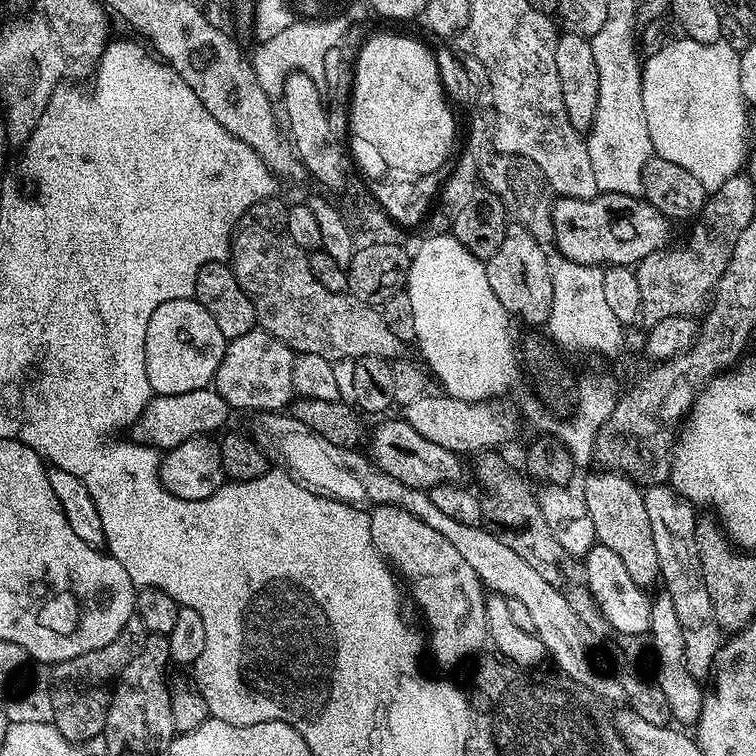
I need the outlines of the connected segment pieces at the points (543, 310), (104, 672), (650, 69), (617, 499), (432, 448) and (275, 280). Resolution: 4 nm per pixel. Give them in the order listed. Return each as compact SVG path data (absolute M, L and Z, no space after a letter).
M509 223L506 234L502 238L502 246L498 246L498 254L486 261L490 290L494 290L498 302L502 302L509 317L525 320L528 326L547 325L550 306L554 302L554 286L552 285L552 265L545 245L539 244L522 225Z
M132 615L122 626L118 638L114 642L106 642L98 650L90 650L90 654L82 654L78 658L70 658L66 662L55 665L51 669L52 686L50 685L50 703L53 708L51 723L56 725L67 740L73 742L89 742L101 735L108 717L109 688L121 674L138 658L138 650L146 642L150 634L146 626L142 626L142 618Z
M687 38L675 40L643 61L640 77L642 110L646 114L646 127L650 130L655 155L666 162L674 162L674 166L682 166L682 170L690 170L708 194L716 192L726 178L737 175L745 167L744 136L749 135L750 112L742 94L740 57L730 45L723 42L694 42Z
M595 470L584 480L582 495L594 522L594 534L602 546L610 546L622 558L630 578L645 590L660 580L658 554L654 551L654 533L650 530L650 517L646 514L643 491L635 480L615 470Z
M406 419L383 420L379 421L381 424L373 432L371 429L366 440L366 452L372 463L390 474L390 478L398 478L402 486L410 486L423 492L428 492L439 484L457 484L463 481L463 459L457 453L447 450L446 446L438 446L438 442L422 438L422 434L418 434L418 430L414 430L414 426L410 426Z
M280 198L263 200L246 210L242 219L237 221L236 231L232 234L230 267L254 306L257 325L281 340L296 354L318 354L333 362L342 359L356 361L367 356L377 356L389 362L401 359L405 355L405 341L390 331L390 326L386 326L383 311L379 307L358 302L358 298L347 292L334 294L326 290L326 286L321 286L318 278L310 276L306 253L294 246L294 238L290 238L286 230L287 213L285 201L280 201Z

